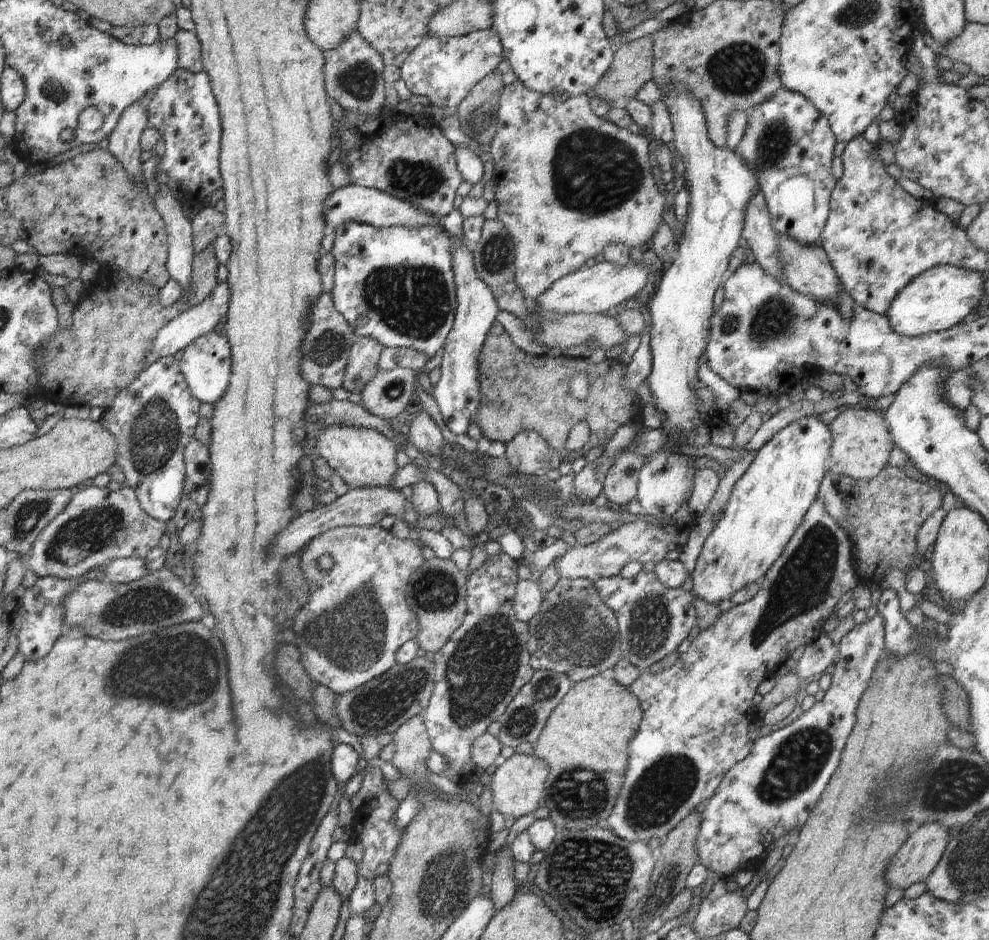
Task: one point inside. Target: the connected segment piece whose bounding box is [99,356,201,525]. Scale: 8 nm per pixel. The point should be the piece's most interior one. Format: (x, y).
(152, 420)

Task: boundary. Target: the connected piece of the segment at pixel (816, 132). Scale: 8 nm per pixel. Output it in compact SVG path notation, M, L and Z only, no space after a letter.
M786 88L778 90L768 101L756 106L747 118L746 132L733 152L744 158L744 162L756 174L772 227L778 235L788 236L792 238L792 242L796 240L802 246L821 246L822 230L830 215L831 193L836 186L831 169L837 141L828 120L802 94Z

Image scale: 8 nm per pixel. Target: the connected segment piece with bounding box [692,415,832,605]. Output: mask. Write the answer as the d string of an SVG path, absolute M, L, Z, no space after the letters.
M818 415L806 416L782 428L762 448L755 452L752 465L734 484L723 516L706 538L700 558L692 572L692 594L718 605L744 586L760 581L770 566L780 558L786 544L798 530L802 518L816 501L819 487L828 471L828 458L832 448L832 432Z

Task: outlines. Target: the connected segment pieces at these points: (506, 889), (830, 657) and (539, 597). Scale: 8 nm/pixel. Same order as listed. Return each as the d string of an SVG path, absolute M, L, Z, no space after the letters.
M504 845L493 853L497 857L497 862L493 869L491 887L487 892L494 904L494 913L496 913L512 902L512 898L517 894L518 882L514 878L515 861L510 848Z
M823 632L814 642L805 648L798 662L793 663L796 674L801 680L818 678L826 673L826 669L834 665L838 648Z
M519 580L516 584L516 593L512 608L518 621L528 623L540 610L544 594L540 592L538 582L534 580Z

